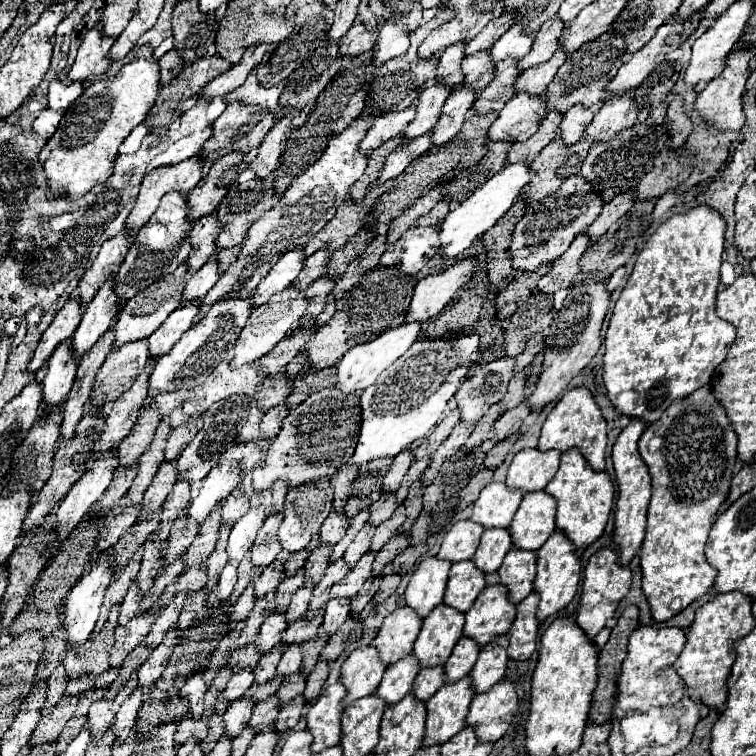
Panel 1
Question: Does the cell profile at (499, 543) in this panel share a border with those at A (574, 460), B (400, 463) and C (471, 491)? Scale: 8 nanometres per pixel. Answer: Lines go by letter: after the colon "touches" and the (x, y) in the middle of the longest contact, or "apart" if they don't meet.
A: apart
B: apart
C: apart

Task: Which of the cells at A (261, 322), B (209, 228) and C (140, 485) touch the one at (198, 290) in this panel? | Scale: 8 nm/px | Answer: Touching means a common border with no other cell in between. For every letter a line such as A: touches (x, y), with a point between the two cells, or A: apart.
A: apart
B: touches (201, 265)
C: apart

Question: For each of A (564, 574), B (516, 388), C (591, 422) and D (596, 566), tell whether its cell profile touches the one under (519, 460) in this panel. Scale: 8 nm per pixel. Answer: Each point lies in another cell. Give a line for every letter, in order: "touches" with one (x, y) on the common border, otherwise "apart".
A: apart
B: apart
C: touches (549, 449)
D: apart

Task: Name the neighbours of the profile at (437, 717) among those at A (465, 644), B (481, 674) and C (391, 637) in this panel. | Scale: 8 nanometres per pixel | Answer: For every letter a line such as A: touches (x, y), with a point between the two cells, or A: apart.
A: touches (457, 680)
B: touches (471, 683)
C: apart

